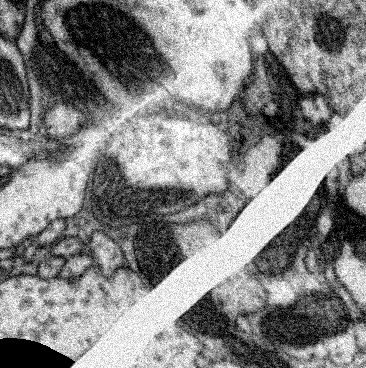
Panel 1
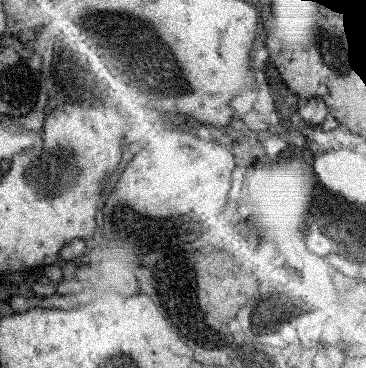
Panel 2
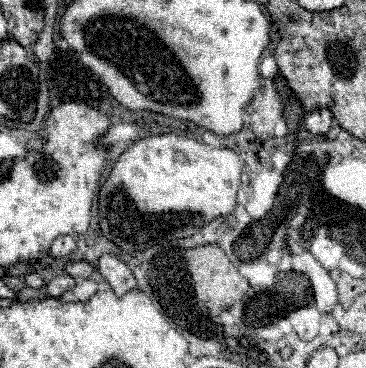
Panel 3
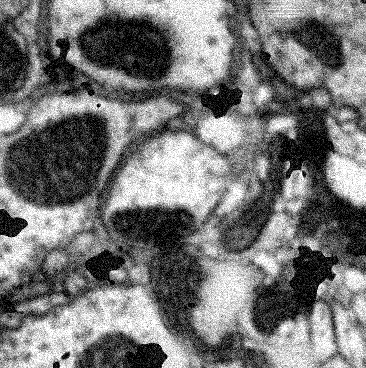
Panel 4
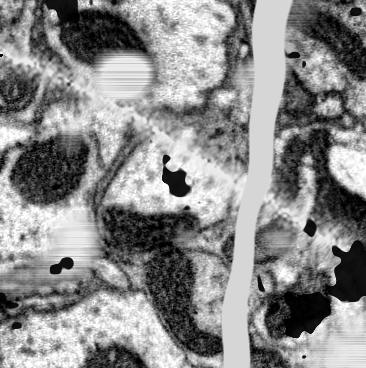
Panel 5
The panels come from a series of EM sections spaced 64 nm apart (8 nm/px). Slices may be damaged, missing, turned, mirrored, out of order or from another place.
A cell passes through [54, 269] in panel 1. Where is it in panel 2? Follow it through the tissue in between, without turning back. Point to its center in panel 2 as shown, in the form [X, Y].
[66, 288]

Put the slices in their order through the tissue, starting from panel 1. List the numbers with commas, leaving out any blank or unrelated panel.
1, 3, 2, 5, 4

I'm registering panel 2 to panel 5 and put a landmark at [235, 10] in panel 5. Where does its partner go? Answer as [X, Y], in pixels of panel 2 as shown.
[249, 10]

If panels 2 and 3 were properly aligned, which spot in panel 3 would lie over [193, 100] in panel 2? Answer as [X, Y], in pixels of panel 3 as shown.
[197, 105]

